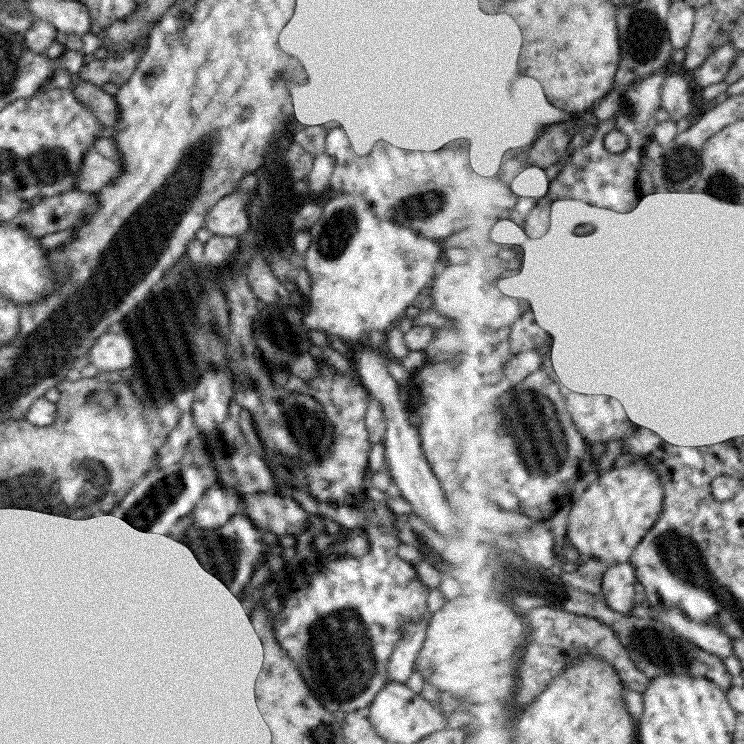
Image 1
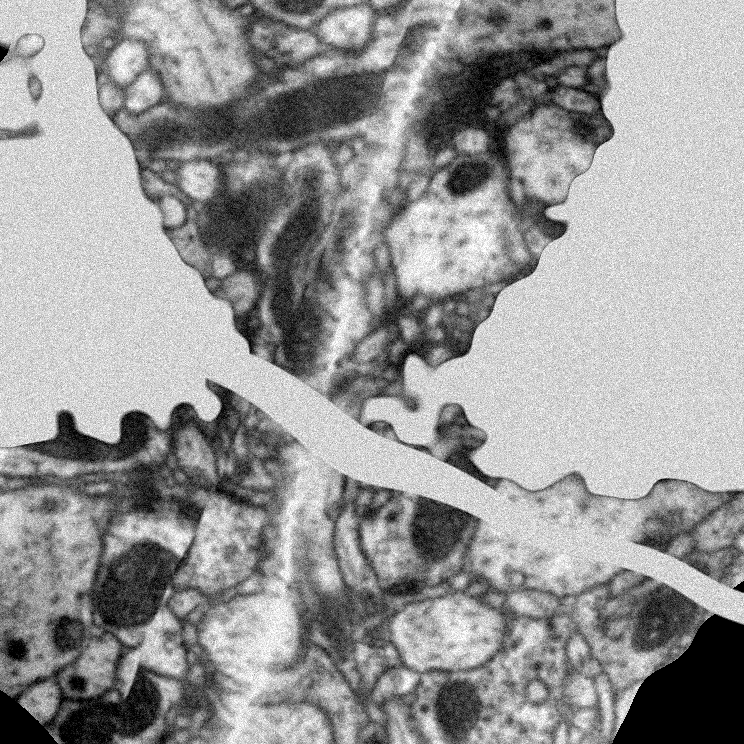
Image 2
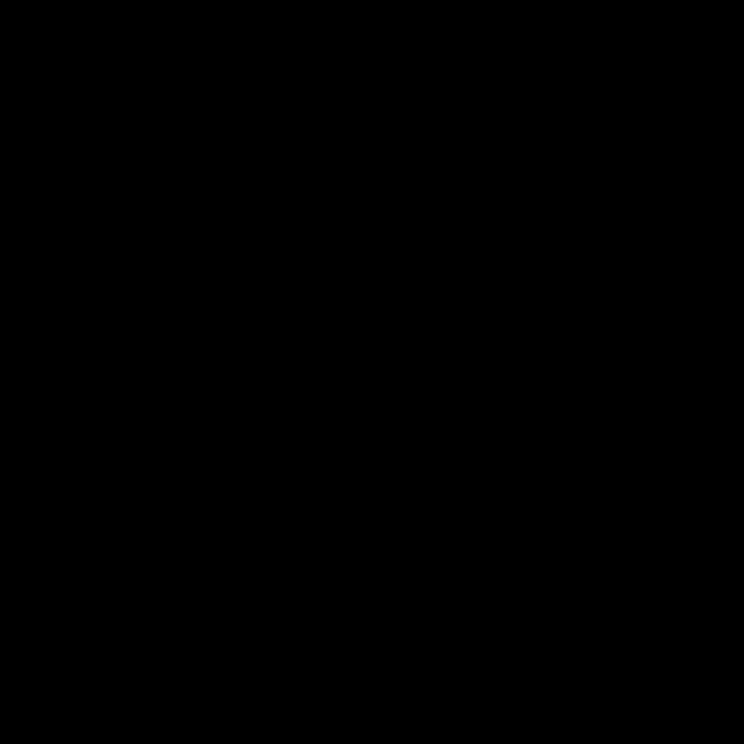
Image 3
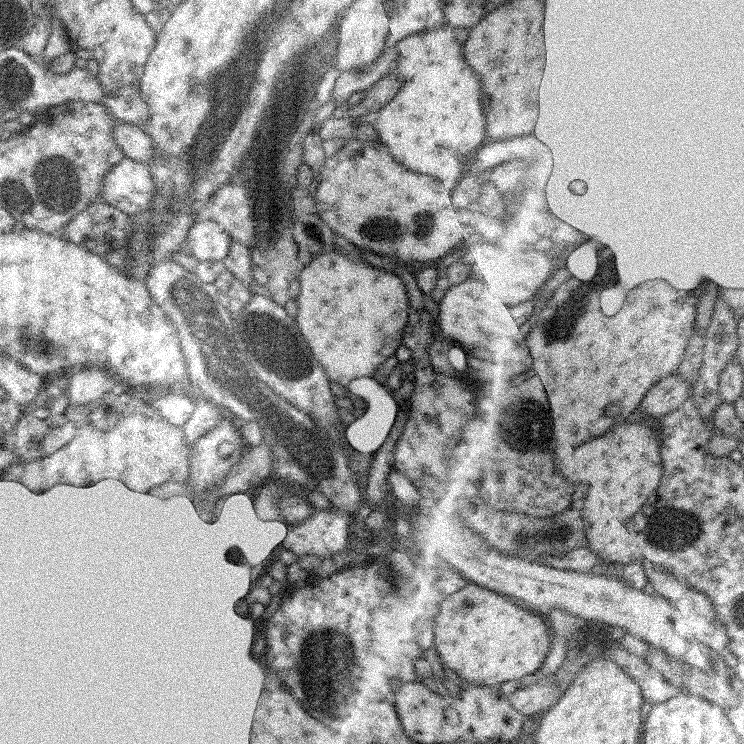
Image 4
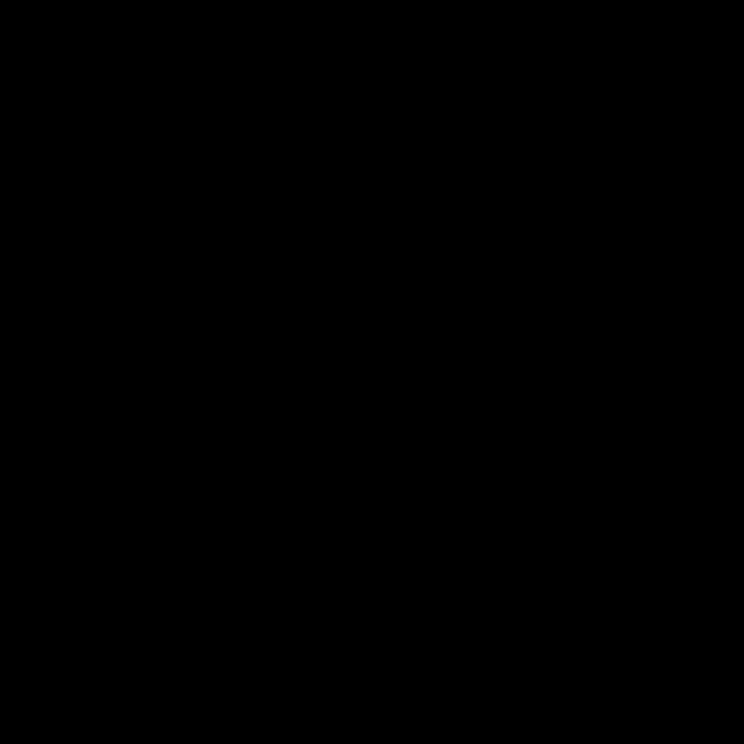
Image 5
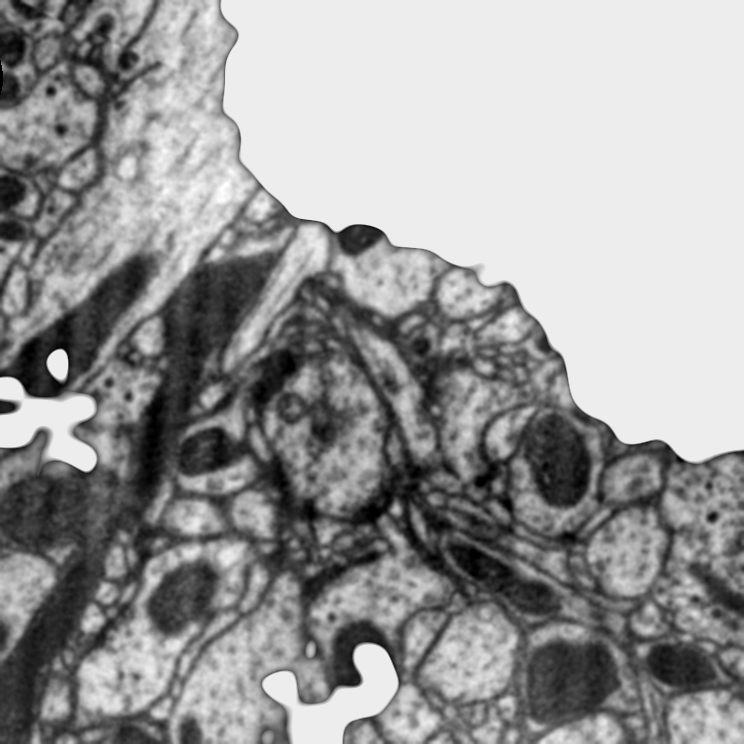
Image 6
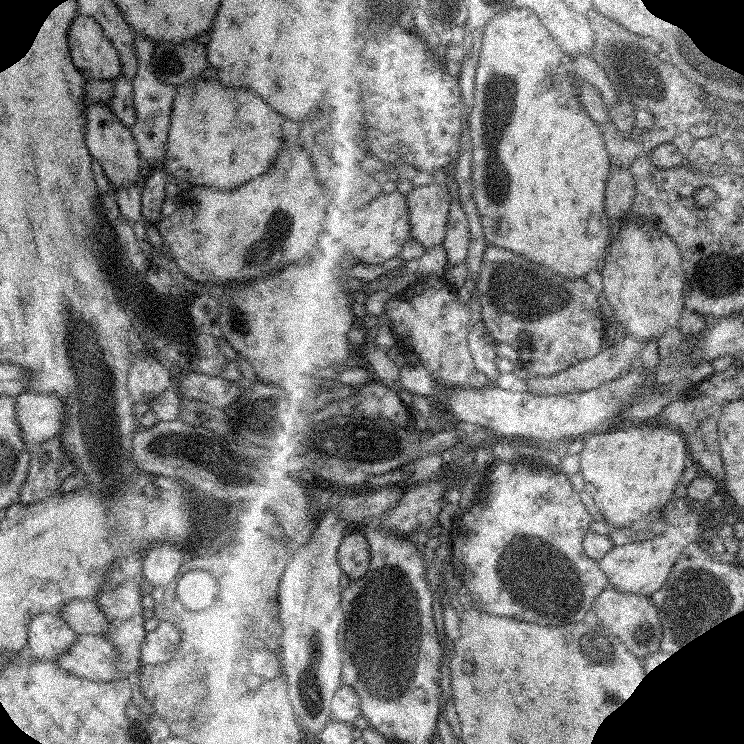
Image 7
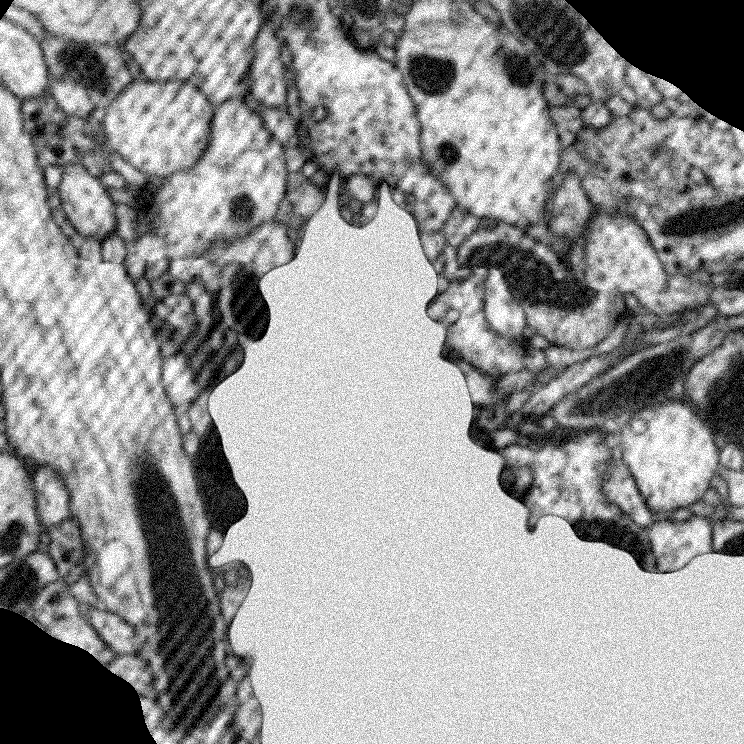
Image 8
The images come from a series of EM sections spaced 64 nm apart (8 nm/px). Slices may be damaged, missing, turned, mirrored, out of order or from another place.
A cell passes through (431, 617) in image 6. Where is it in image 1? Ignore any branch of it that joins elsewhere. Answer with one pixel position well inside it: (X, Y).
(402, 663)

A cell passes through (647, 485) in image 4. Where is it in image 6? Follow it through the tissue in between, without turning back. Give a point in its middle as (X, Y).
(626, 556)

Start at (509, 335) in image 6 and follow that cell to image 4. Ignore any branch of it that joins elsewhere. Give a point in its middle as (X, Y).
(520, 279)

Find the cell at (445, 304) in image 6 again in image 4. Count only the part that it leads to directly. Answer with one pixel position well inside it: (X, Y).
(479, 314)

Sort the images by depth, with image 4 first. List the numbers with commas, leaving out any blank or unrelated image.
4, 7, 2, 1, 8, 6

